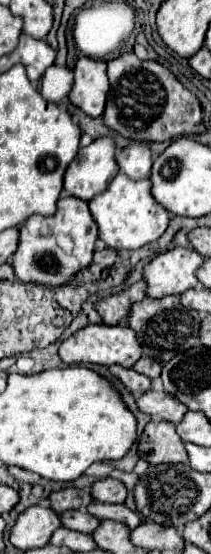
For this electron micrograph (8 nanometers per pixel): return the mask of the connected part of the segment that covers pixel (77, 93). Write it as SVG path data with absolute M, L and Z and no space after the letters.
M80 58L74 68L74 86L70 92L72 104L82 108L88 116L98 118L104 112L106 94L108 94L106 62Z

